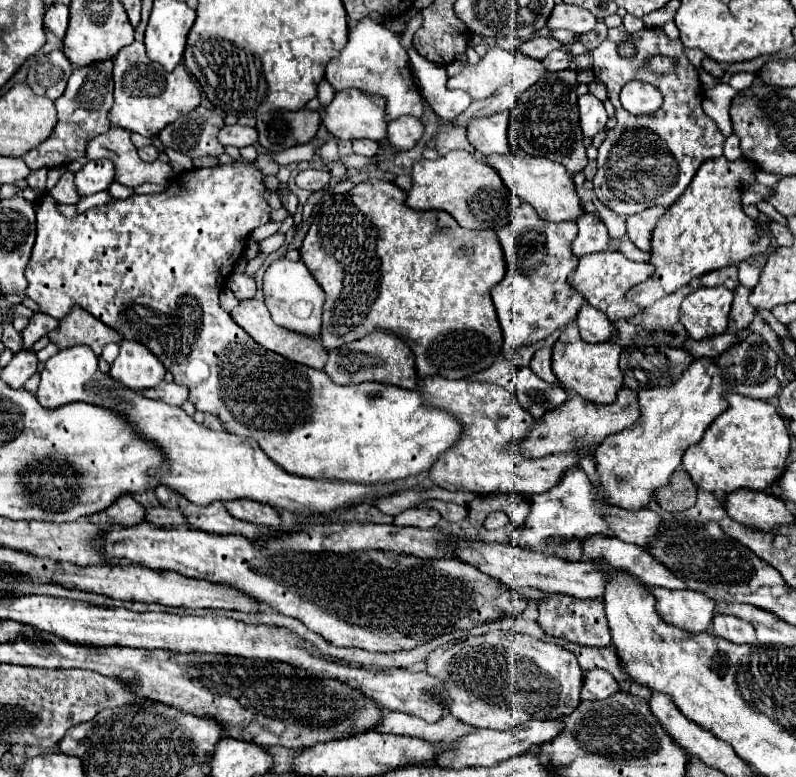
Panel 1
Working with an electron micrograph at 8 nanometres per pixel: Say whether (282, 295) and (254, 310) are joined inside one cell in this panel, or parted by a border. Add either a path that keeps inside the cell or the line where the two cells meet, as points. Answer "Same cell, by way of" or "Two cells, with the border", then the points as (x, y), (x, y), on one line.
Two cells, with the border (265, 301), (272, 321), (276, 325), (306, 337), (316, 338), (320, 336)

